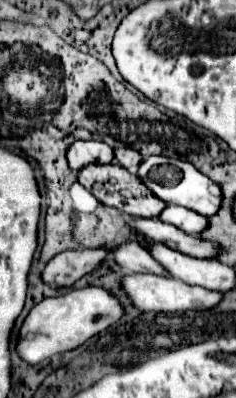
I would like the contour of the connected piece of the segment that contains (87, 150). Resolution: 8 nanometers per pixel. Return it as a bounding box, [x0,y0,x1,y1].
[67,140,113,174]

